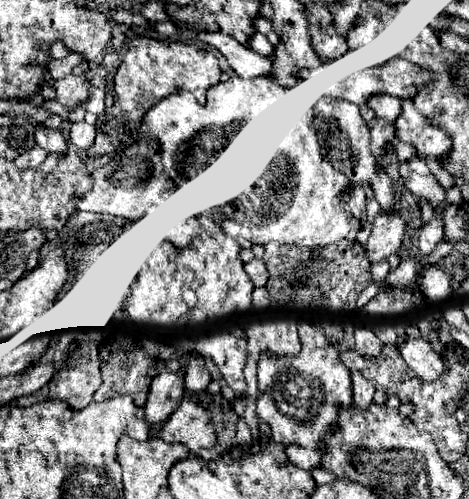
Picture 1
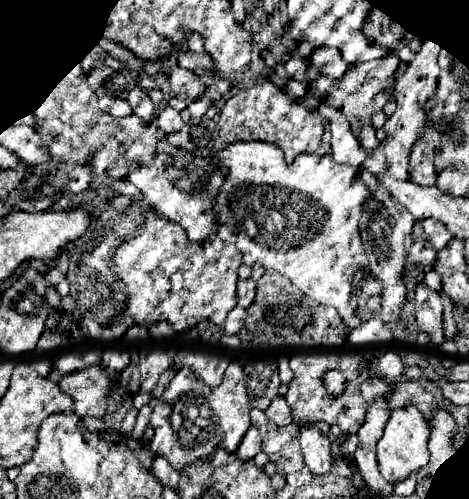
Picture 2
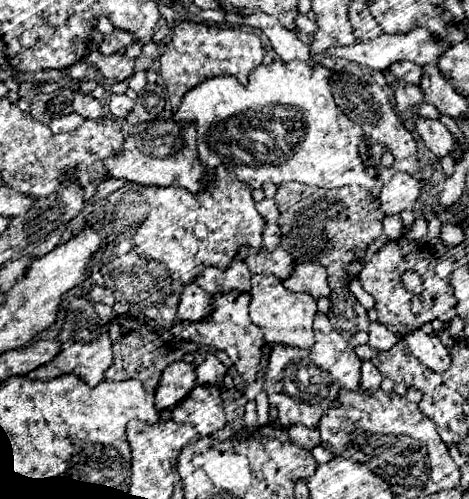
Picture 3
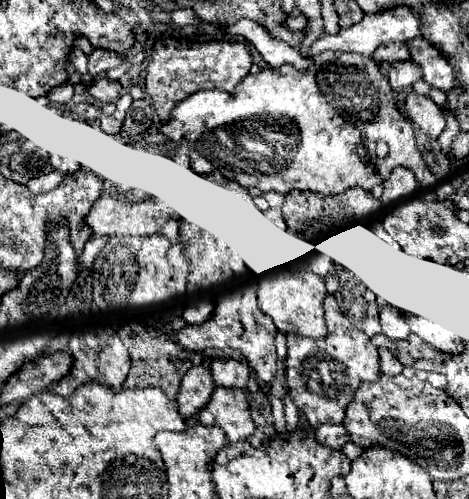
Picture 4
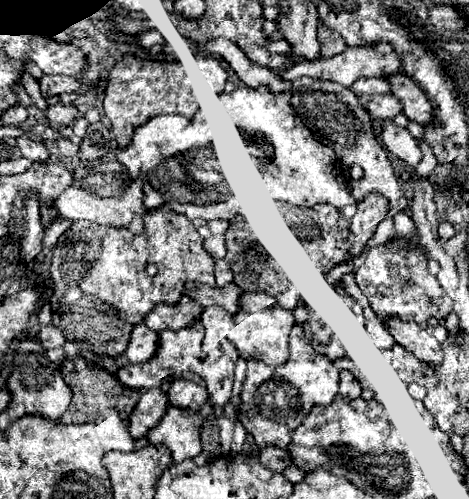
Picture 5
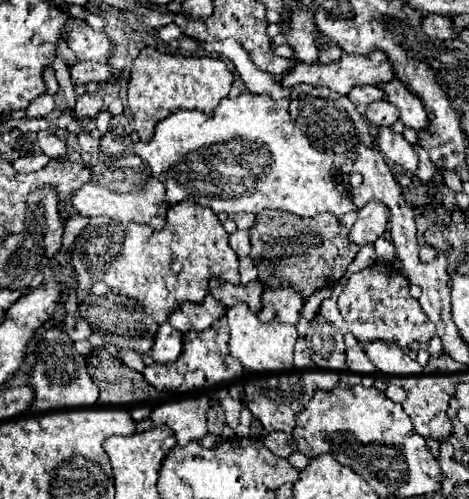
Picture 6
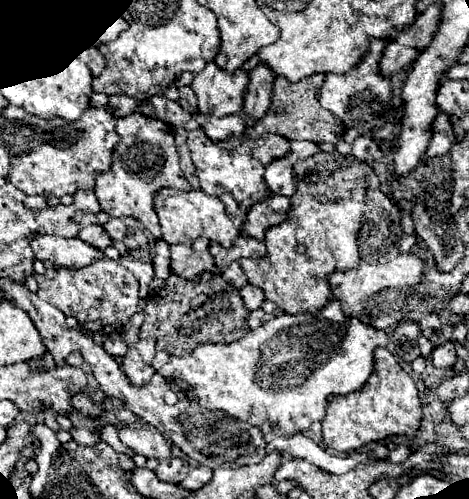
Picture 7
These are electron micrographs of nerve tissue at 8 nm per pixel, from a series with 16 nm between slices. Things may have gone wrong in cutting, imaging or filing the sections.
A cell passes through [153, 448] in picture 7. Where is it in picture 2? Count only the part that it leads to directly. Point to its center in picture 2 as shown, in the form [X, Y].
[428, 308]

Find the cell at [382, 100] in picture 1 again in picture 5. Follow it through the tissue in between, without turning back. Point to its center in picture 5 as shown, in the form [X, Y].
[366, 87]

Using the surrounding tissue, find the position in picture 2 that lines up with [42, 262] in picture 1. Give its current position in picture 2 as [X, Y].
[71, 207]

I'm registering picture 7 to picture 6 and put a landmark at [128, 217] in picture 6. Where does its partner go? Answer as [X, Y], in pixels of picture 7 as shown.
[363, 272]

